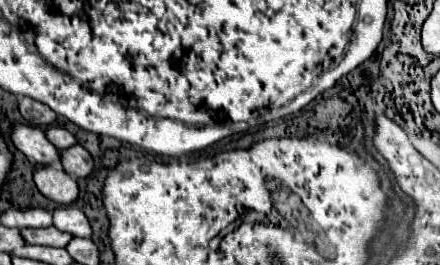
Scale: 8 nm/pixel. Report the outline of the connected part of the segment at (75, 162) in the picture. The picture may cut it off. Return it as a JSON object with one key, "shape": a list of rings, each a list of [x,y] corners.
{"shape":[[[71,146],[61,152],[63,170],[75,178],[87,178],[93,172],[93,158],[83,146]]]}

